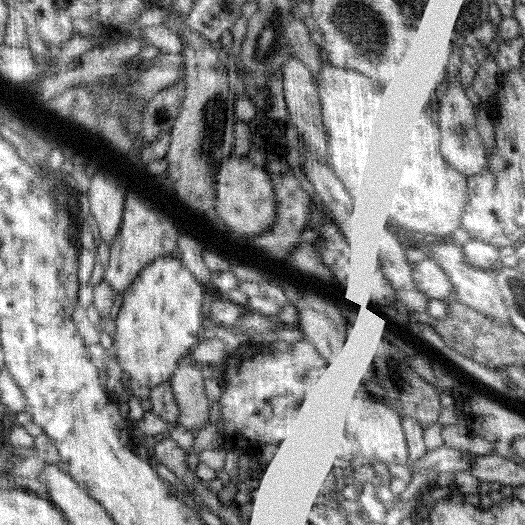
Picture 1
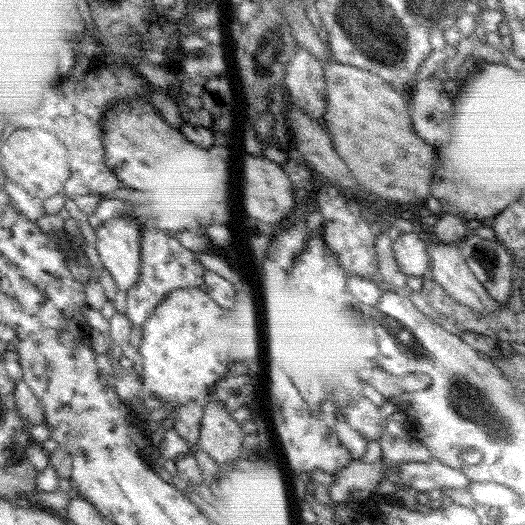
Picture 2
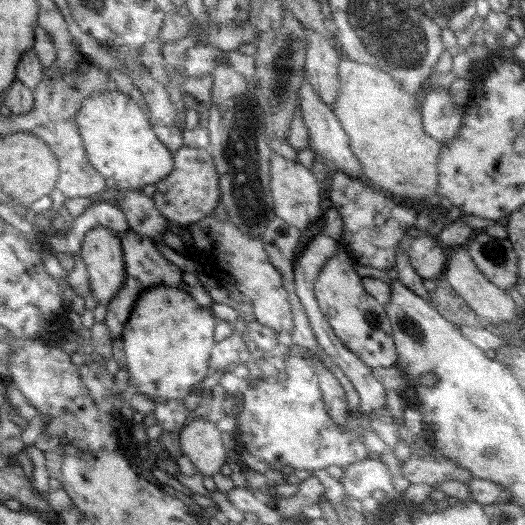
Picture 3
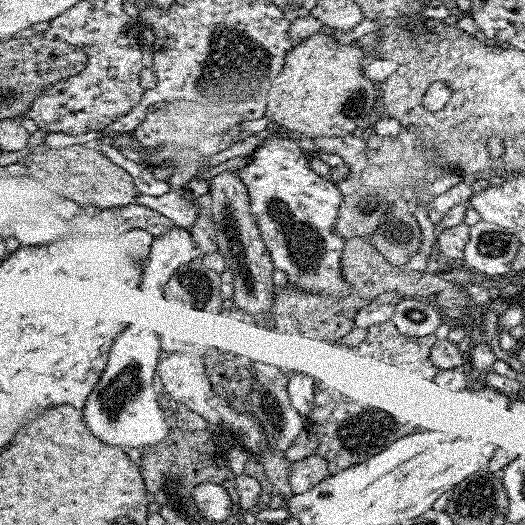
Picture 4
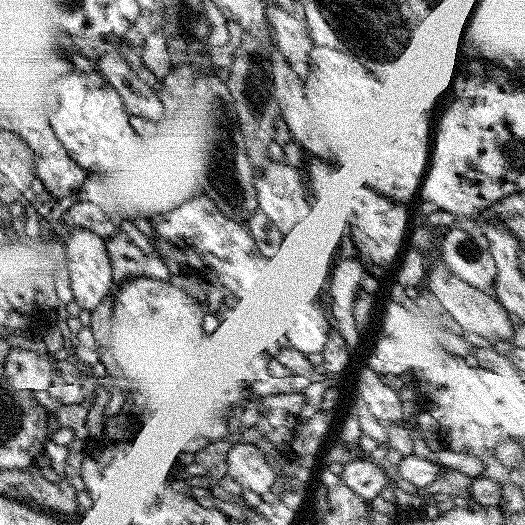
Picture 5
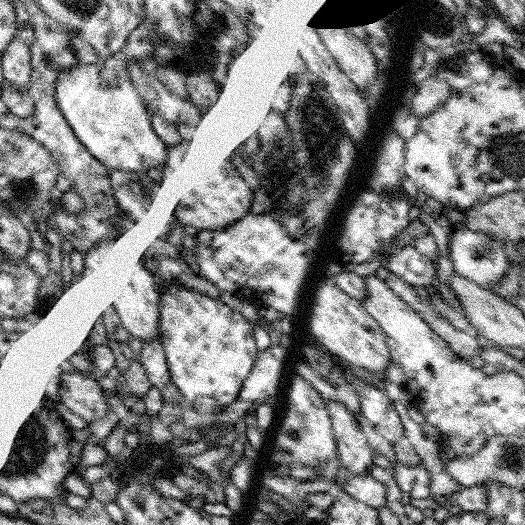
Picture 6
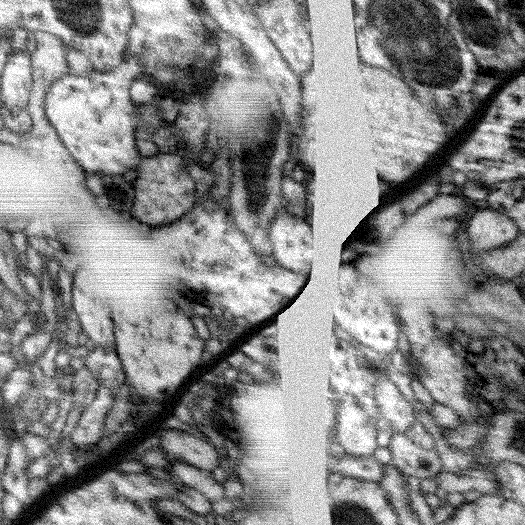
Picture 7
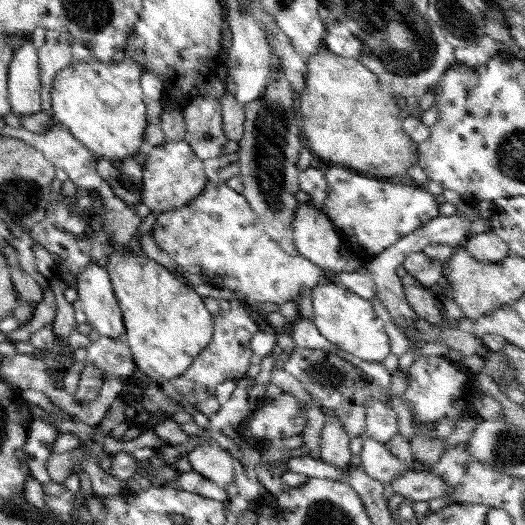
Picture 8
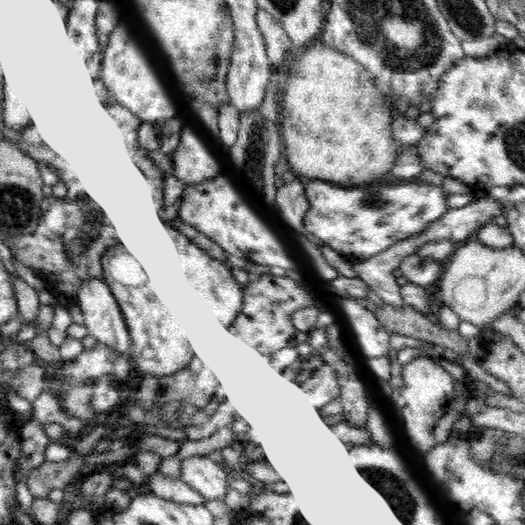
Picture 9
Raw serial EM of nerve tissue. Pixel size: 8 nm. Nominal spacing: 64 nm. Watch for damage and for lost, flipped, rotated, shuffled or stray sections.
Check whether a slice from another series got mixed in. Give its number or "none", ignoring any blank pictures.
4

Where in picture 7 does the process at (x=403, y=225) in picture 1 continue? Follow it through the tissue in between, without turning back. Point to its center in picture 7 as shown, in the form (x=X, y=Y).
(x=398, y=137)

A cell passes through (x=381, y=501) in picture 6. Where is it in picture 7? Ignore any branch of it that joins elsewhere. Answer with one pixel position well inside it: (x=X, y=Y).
(x=365, y=468)

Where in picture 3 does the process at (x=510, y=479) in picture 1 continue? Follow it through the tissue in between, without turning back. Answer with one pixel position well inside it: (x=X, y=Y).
(x=418, y=471)

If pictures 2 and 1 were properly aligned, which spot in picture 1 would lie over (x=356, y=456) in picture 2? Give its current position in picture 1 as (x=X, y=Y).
(x=417, y=445)

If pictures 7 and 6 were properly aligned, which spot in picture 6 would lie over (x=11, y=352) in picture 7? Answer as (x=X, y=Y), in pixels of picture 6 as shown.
(x=14, y=333)

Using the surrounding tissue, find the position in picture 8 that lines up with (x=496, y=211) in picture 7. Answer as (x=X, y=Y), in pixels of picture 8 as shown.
(x=489, y=233)

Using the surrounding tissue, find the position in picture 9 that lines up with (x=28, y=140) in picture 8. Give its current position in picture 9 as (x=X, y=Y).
(x=21, y=147)

